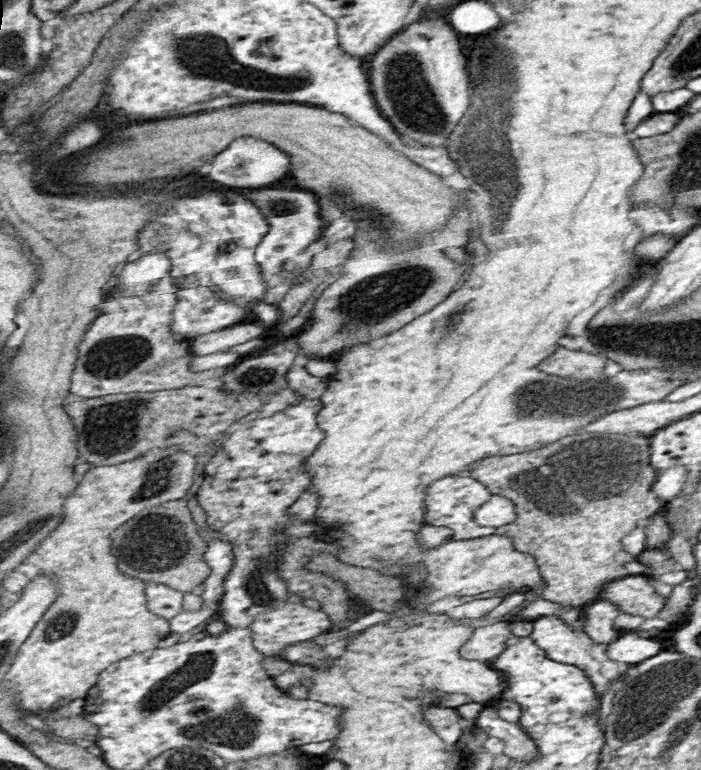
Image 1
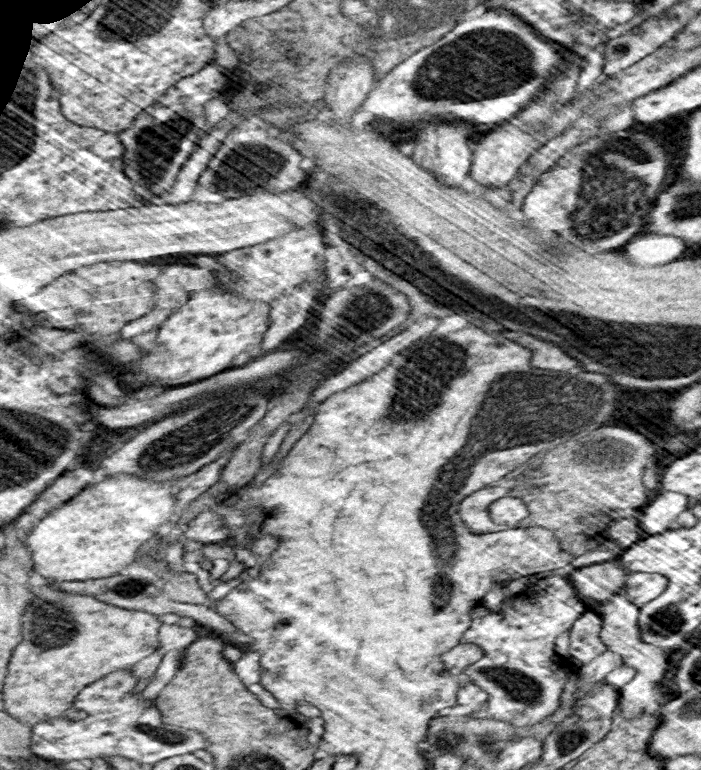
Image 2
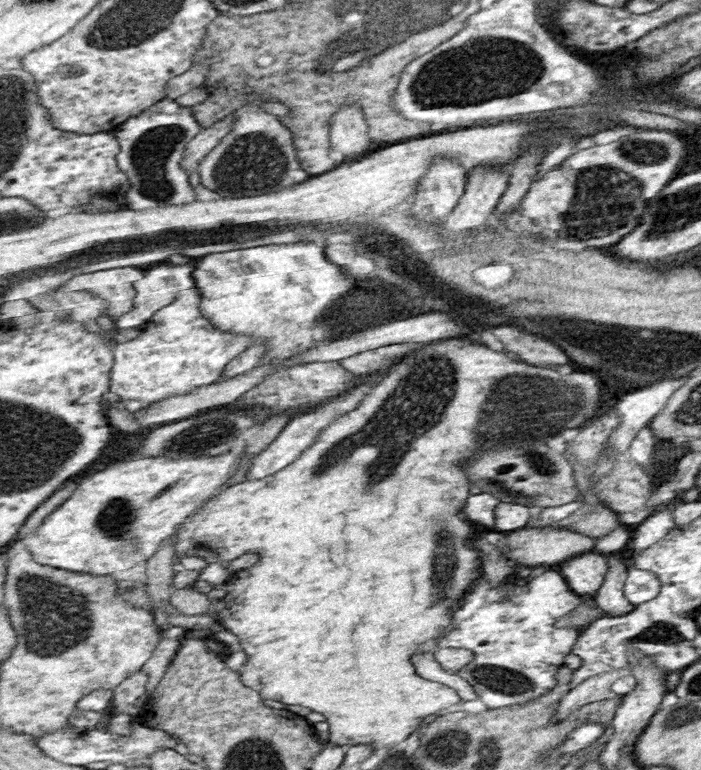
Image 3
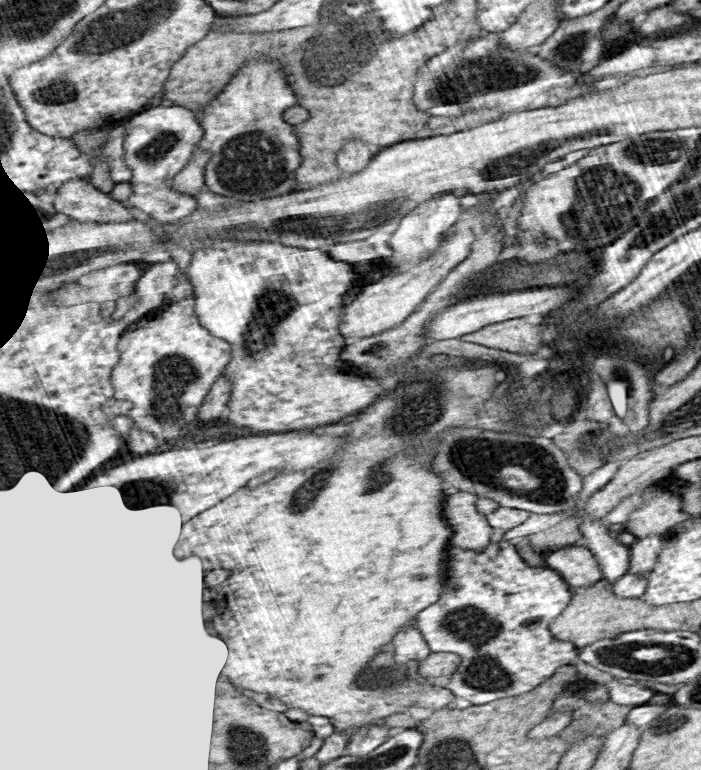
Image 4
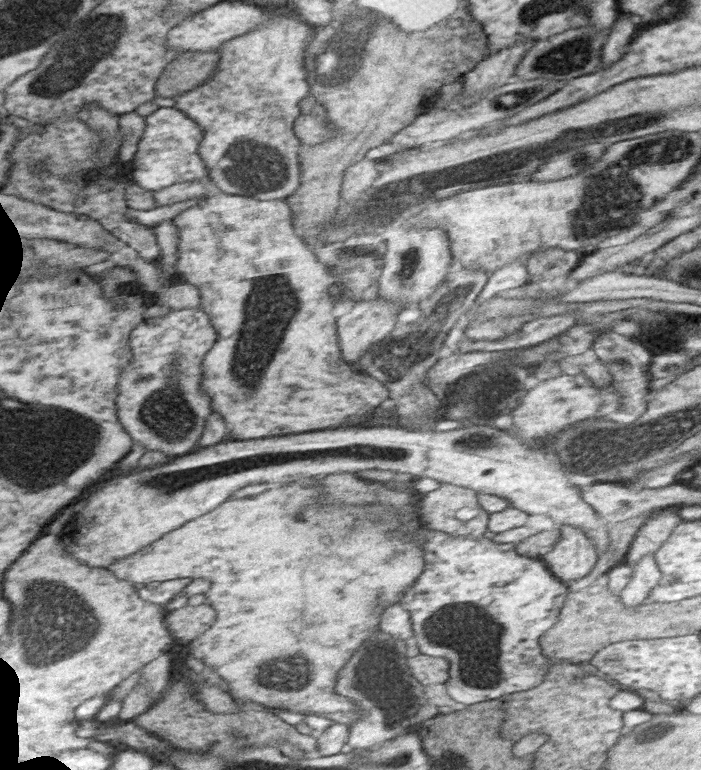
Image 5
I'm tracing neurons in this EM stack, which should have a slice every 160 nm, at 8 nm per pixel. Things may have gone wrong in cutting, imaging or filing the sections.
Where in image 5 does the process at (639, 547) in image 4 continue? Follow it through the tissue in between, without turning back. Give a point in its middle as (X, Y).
(645, 572)

